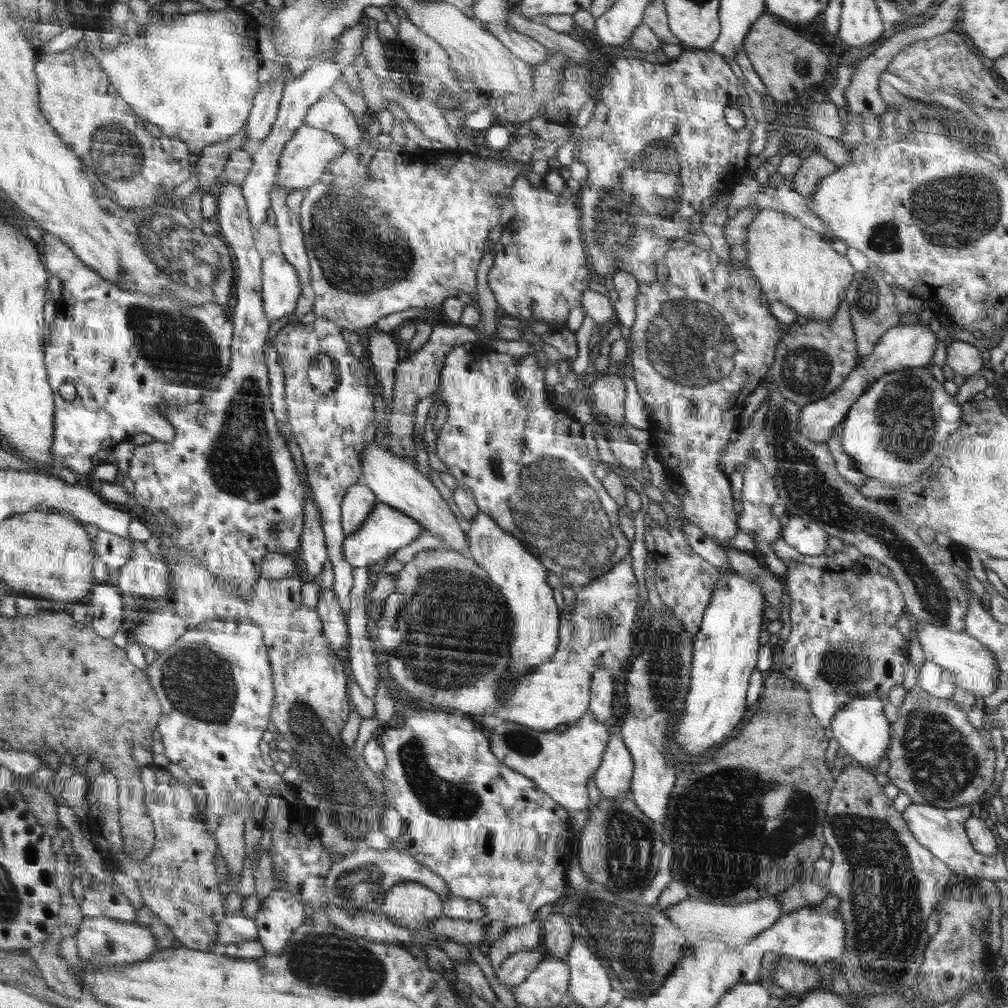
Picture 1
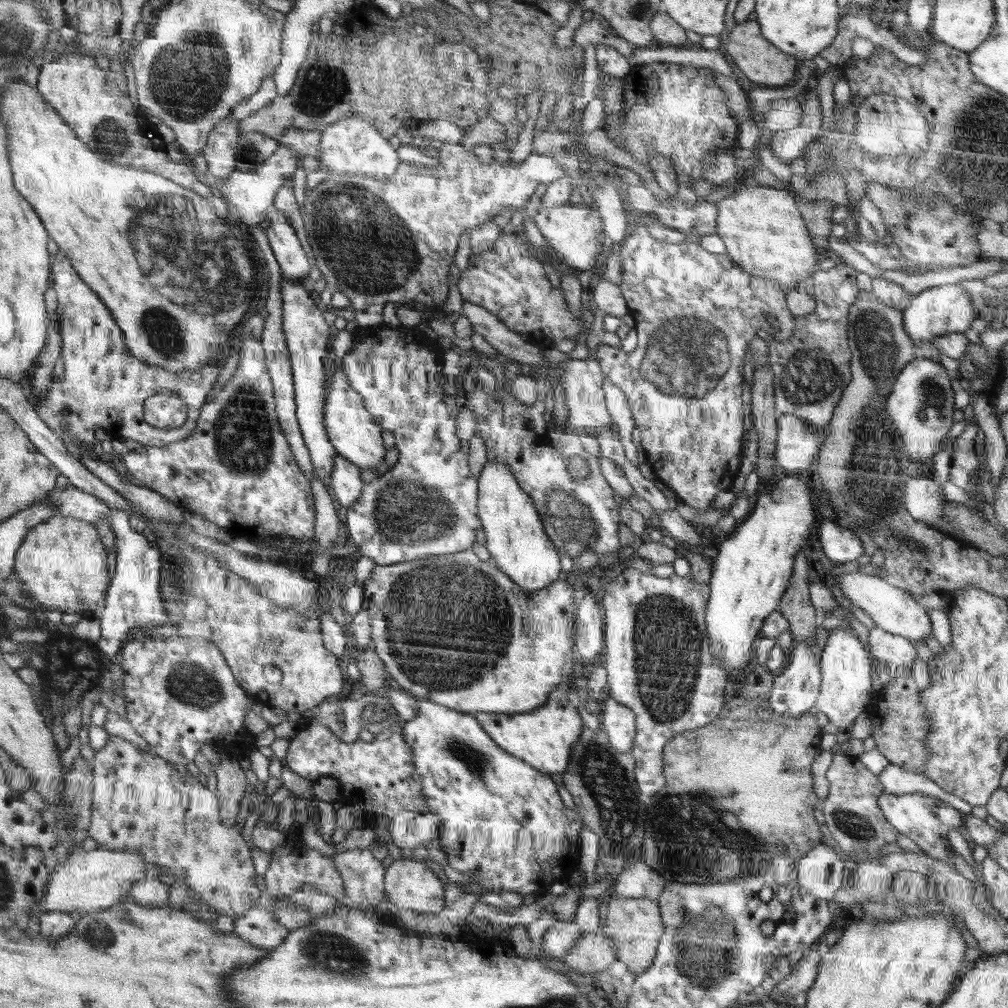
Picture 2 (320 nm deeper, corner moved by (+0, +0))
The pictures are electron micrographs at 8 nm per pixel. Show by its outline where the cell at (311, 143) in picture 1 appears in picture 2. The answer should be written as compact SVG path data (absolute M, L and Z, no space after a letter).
M280 144L276 152L266 158L266 161L262 162L256 169L248 172L236 169L225 179L217 181L216 194L222 196L226 203L230 202L230 206L236 208L240 220L245 225L254 227L254 225L258 225L263 221L269 208L274 206L275 196L278 194L279 188L288 179L293 178L297 166L296 162L299 161L300 158L296 151Z

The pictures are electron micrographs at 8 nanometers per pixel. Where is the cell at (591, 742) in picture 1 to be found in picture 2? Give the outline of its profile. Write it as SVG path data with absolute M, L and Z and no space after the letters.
M562 686L555 688L548 702L543 707L535 708L535 711L508 714L482 711L476 713L475 717L500 748L550 775L567 770L574 744L582 735L584 726L580 722L578 710L566 702Z

